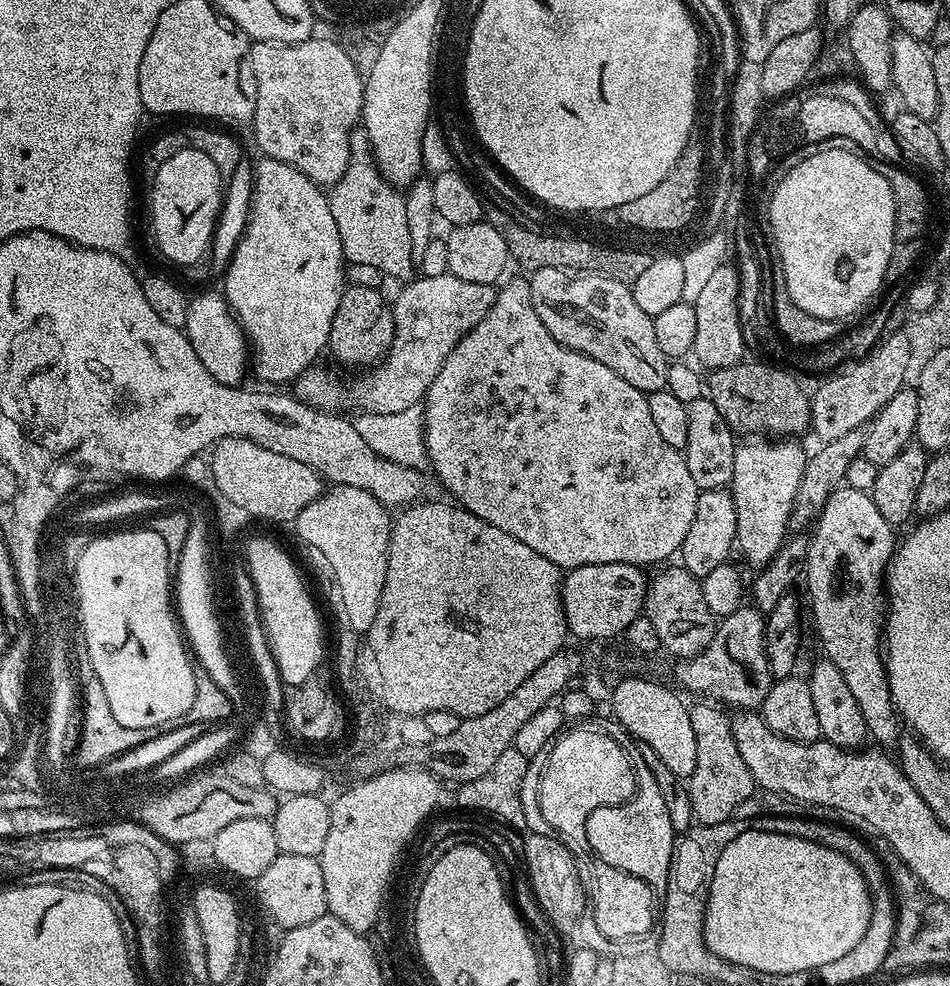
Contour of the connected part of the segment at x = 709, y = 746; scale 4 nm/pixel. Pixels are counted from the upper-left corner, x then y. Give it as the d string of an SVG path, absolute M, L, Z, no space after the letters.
M696 702L689 707L690 723L694 729L694 739L698 746L698 762L694 774L686 783L693 817L700 824L724 824L734 817L735 810L756 791L758 785L750 774L750 766L742 760L738 752L738 742L734 742L732 720L729 713L712 702Z

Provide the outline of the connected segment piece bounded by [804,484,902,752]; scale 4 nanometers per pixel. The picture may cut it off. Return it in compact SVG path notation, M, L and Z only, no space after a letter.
M843 484L832 492L814 522L809 535L804 571L804 583L808 586L816 630L825 650L823 653L841 671L842 678L857 699L871 741L887 752L899 749L902 735L899 715L888 688L882 651L883 624L886 619L886 577L896 549L894 532L894 526L886 522L886 518L879 513L878 506L874 505L871 493L854 490Z

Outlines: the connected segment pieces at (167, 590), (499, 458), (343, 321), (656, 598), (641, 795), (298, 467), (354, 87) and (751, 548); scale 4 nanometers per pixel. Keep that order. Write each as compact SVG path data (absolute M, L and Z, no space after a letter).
M142 526L133 532L112 532L83 545L76 564L76 588L75 600L82 604L88 626L85 642L90 668L98 674L100 688L106 690L114 718L122 726L160 730L187 717L194 702L194 664L174 611L174 576L162 538Z
M522 275L507 280L499 285L496 300L488 313L459 340L446 362L442 362L442 368L424 395L422 409L427 463L432 464L441 486L453 496L449 497L459 507L490 522L490 526L498 526L498 530L506 530L506 534L518 538L518 542L526 542L530 550L542 554L542 558L550 558L550 562L562 570L591 564L659 565L664 562L659 560L664 560L667 556L675 557L686 538L686 530L690 530L690 522L694 522L694 506L700 497L700 492L694 486L694 478L690 478L690 469L684 461L683 451L669 446L658 435L645 393L630 386L626 378L618 378L610 366L602 366L602 362L558 343L550 330L542 326L542 318L534 314L527 279Z
M345 287L328 335L327 351L332 352L333 358L338 363L345 364L348 368L364 370L369 366L379 364L387 356L388 347L392 345L396 331L394 330L391 303L387 299L384 301L382 293L380 288Z
M682 566L675 567L661 567L659 569L661 572L649 579L648 593L644 595L642 615L650 618L650 626L654 626L660 639L661 649L665 653L673 652L673 657L676 658L691 658L697 656L702 650L706 650L706 646L710 646L718 627L718 617L710 610L710 606L706 606L706 598L702 598L700 580L690 575Z
M625 743L624 752L636 771L636 792L625 804L608 804L591 812L584 823L584 844L600 859L597 861L603 867L642 878L653 896L664 898L668 895L668 871L678 833L670 826L670 813L666 811L662 790L658 790L658 781L650 774L646 758L642 758L640 744Z
M226 438L216 441L210 452L210 480L216 483L216 488L221 492L223 499L234 506L246 510L249 517L260 520L288 520L295 521L296 516L310 502L314 502L325 491L326 484L322 477L310 466L298 462L294 458L286 458L282 454L274 454L274 450L266 450L246 438Z
M309 38L298 42L297 44L271 44L265 40L255 41L249 47L246 57L247 71L252 71L252 80L256 83L256 92L254 88L254 107L252 109L252 118L250 127L256 135L256 144L264 151L263 155L269 160L277 160L278 162L286 162L290 166L294 166L302 174L306 174L306 178L310 178L315 184L321 186L331 186L337 184L343 178L345 172L349 171L352 160L352 148L348 145L348 131L352 127L359 125L362 120L364 110L364 91L360 88L358 75L362 73L361 68L355 62L348 60L347 55L334 46L334 39L326 38L326 40L316 40L317 38Z
M752 438L749 444L741 443L734 458L734 474L730 491L734 498L736 511L736 542L738 552L744 555L746 563L752 570L763 570L778 554L789 535L788 519L790 510L796 501L798 486L802 482L802 470L808 463L809 453L792 438Z

